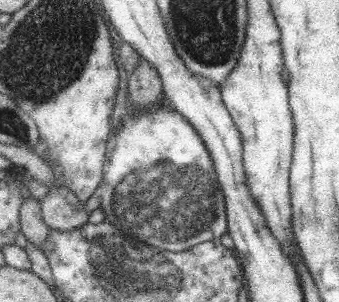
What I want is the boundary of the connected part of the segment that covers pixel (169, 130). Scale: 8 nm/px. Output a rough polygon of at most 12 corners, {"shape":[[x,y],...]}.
{"shape":[[164,101],[113,132],[106,220],[170,252],[227,233],[196,130]]}

